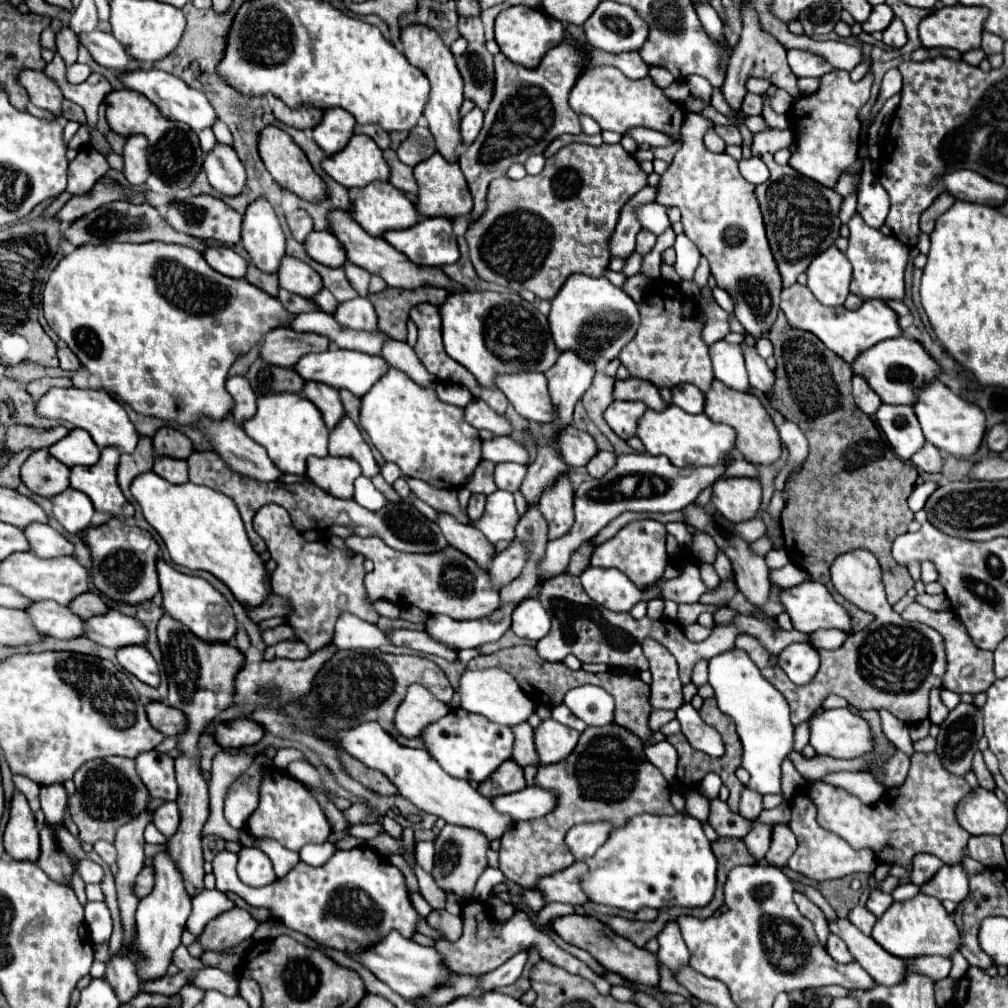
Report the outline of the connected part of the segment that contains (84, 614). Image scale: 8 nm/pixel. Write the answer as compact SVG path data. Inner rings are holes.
M82 593L82 595L74 597L74 599L68 603L68 609L70 609L74 615L78 615L80 619L88 619L90 615L108 611L108 607L104 605L104 601L102 601L96 593Z

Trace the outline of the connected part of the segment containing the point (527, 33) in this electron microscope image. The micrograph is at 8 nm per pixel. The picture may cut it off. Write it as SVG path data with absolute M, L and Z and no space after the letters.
M516 5L510 9L504 9L496 17L496 43L500 45L500 51L512 59L518 65L524 67L538 67L540 59L546 55L546 51L554 49L564 39L564 23L548 17L540 9Z

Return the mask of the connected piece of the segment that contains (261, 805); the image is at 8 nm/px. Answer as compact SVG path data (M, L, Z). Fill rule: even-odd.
M266 767L264 771L258 791L258 807L248 817L246 829L252 837L276 839L280 845L284 845L290 851L300 851L306 843L324 843L332 833L328 817L324 815L312 791L304 783L294 779L290 773L276 767Z

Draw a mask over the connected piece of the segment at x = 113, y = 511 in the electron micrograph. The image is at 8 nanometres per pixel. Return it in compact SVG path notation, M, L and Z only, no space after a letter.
M104 447L100 461L96 465L84 467L78 465L72 469L70 487L82 491L94 503L94 509L100 513L108 513L112 517L128 519L134 517L132 503L122 495L116 481L120 451L116 447Z

